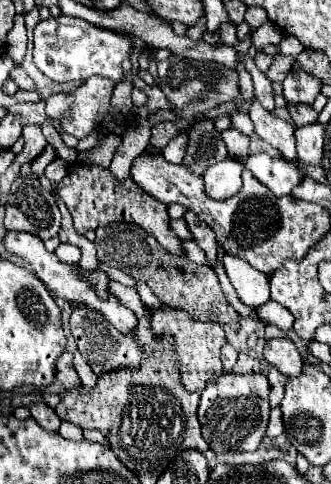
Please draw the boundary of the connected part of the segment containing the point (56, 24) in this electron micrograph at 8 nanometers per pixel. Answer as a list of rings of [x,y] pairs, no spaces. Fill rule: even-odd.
[[[49,17],[39,21],[33,31],[33,61],[53,81],[59,83],[81,83],[91,75],[103,75],[109,79],[123,79],[121,61],[131,53],[131,41],[125,35],[99,29],[77,17]]]

